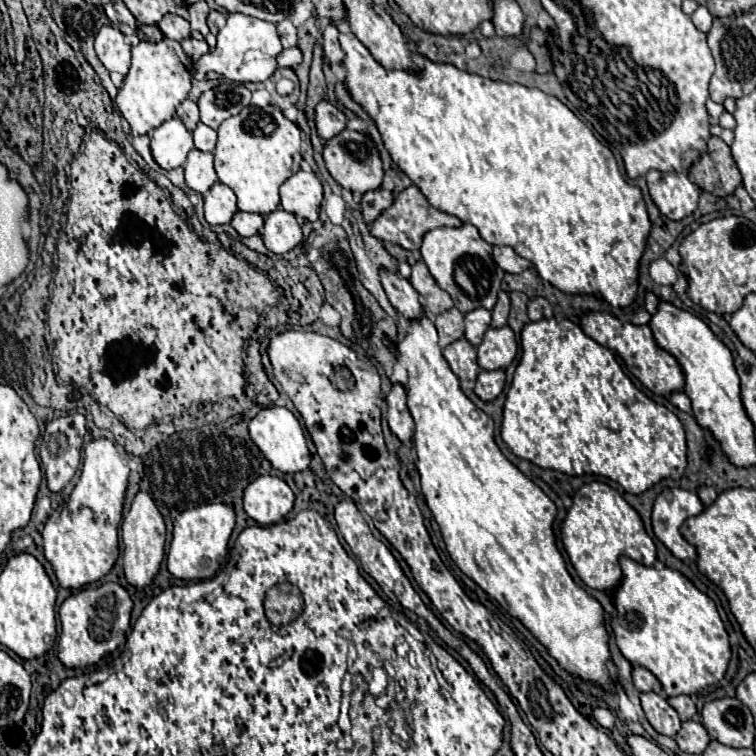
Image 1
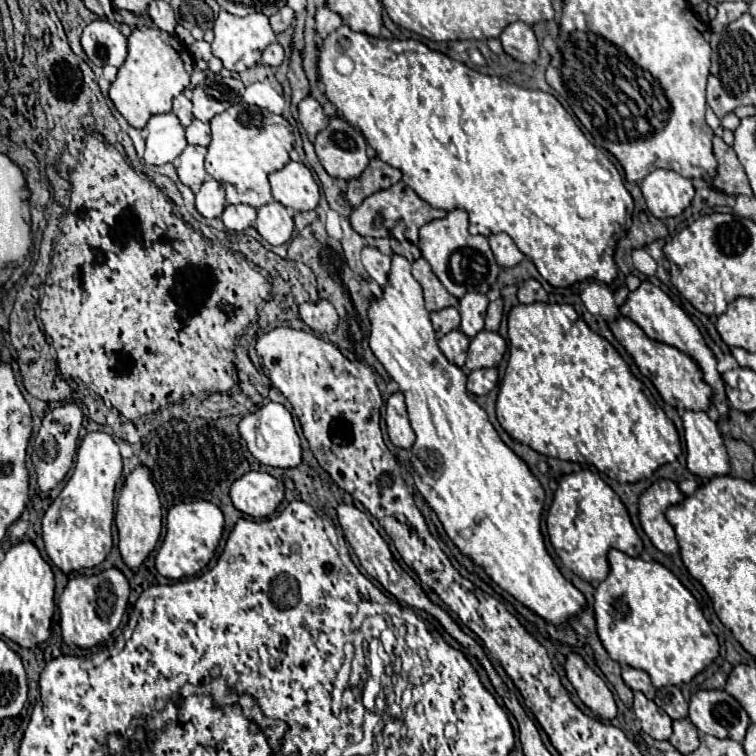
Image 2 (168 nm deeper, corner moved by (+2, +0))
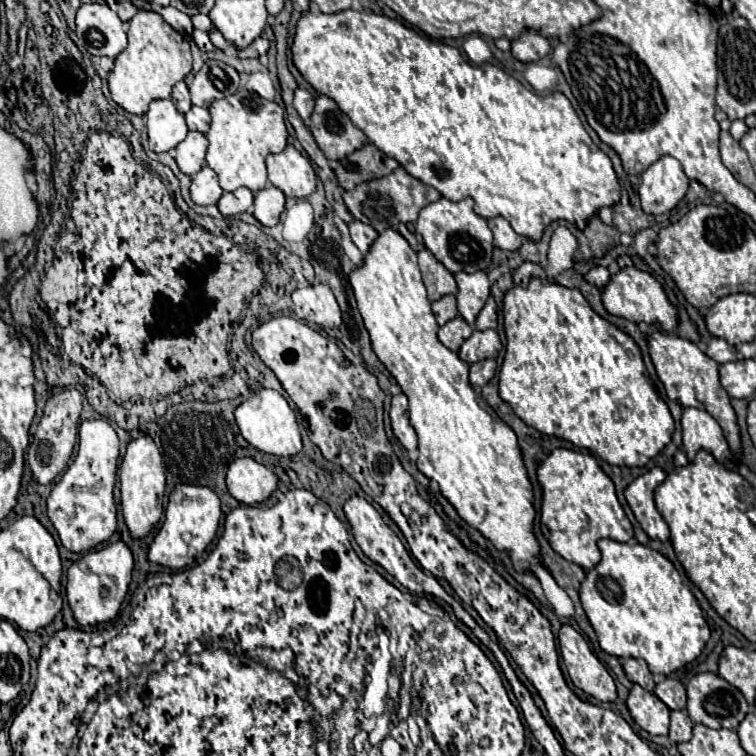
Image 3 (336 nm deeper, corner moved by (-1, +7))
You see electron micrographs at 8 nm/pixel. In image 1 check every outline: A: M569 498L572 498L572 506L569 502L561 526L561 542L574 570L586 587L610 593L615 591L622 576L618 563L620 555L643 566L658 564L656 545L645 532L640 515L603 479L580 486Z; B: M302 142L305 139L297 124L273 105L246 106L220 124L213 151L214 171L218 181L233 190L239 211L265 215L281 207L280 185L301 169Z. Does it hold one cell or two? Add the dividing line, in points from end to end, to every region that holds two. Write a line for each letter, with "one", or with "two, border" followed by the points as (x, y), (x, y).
A: one
B: one

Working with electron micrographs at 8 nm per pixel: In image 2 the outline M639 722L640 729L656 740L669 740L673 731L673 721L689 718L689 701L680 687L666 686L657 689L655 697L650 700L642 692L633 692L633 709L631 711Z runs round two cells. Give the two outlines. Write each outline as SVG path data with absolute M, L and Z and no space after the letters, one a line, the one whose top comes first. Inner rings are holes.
M666 686L657 689L653 702L673 721L689 718L689 701L683 695L680 687Z
M633 692L631 711L639 722L640 729L656 740L669 740L673 731L673 720L642 692Z

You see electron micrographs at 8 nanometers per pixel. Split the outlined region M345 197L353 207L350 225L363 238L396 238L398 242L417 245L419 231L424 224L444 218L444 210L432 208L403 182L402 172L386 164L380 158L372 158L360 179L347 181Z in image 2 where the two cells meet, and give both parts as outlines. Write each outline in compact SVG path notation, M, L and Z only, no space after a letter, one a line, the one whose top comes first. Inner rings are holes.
M372 158L360 179L347 181L345 197L353 208L359 208L368 196L391 188L403 181L402 172L386 164L380 158Z
M401 181L391 188L368 196L359 208L353 208L350 225L363 238L396 238L398 242L410 242L417 245L420 228L432 220L444 218L446 213L444 210L432 208L430 204L418 197L418 194L406 182Z

